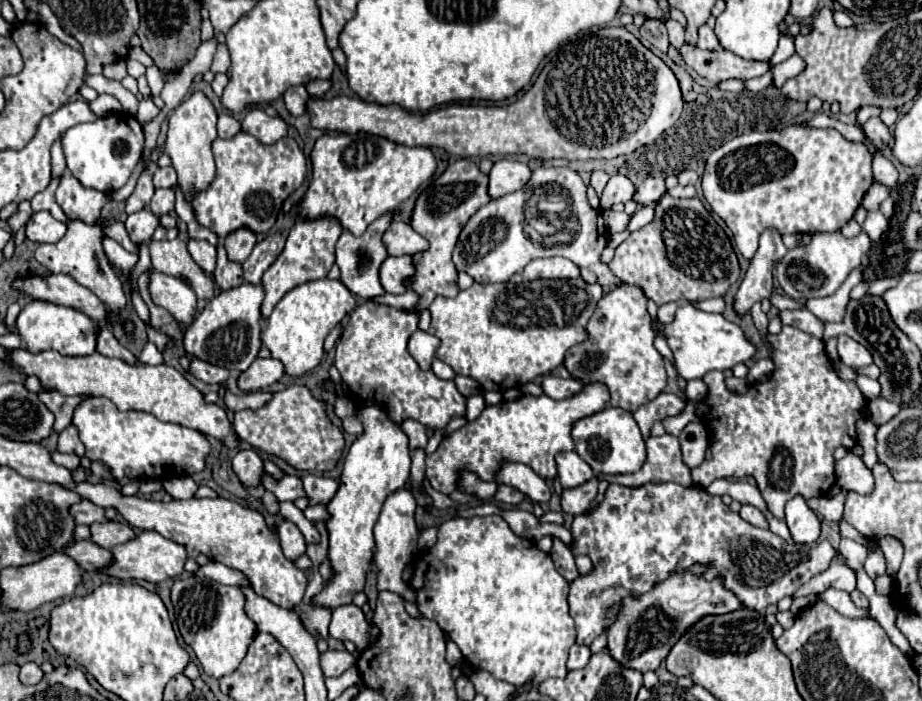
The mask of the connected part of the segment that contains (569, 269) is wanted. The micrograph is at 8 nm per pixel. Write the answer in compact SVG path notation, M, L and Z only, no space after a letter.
M548 257L548 259L534 259L522 273L522 281L536 281L536 279L572 279L580 277L580 269L564 259L564 257Z

